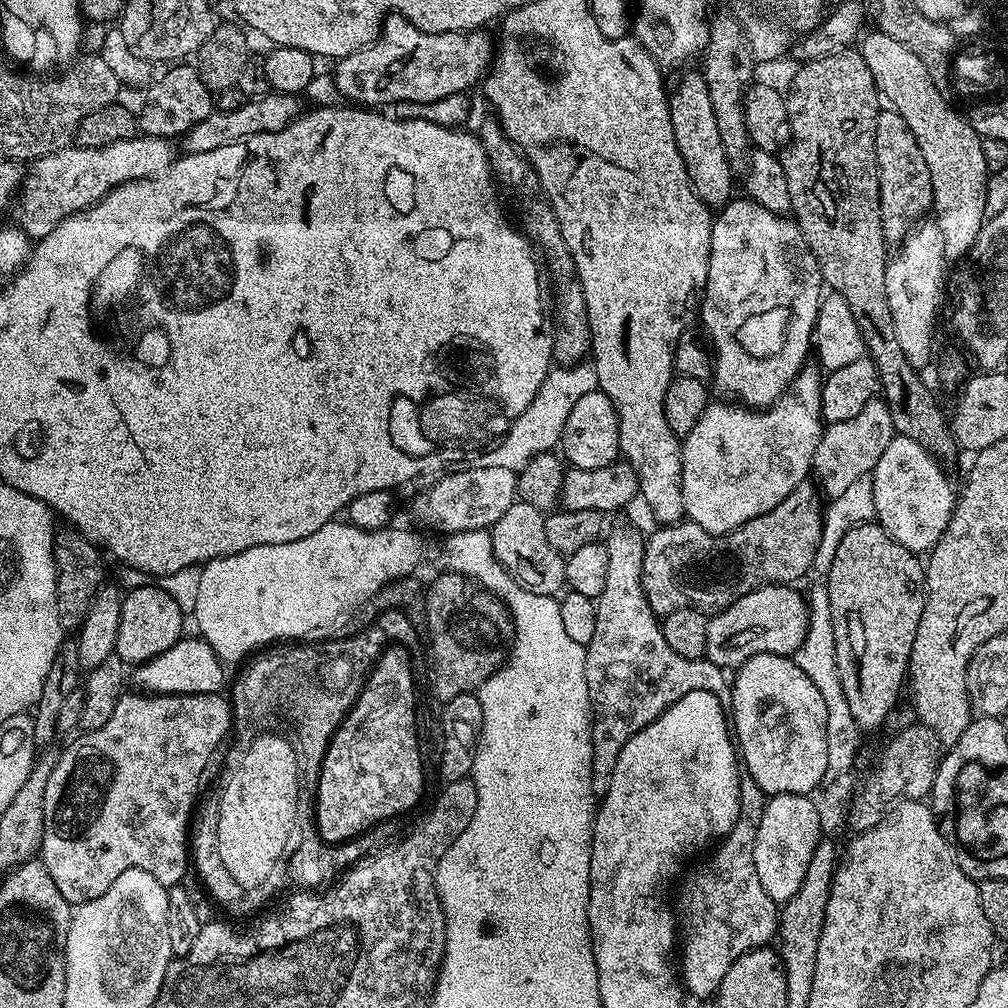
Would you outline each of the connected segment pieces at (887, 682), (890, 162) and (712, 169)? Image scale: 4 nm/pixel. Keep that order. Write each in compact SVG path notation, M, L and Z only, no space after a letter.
M879 522L855 524L846 534L846 538L842 538L842 542L838 542L838 551L834 553L834 562L826 573L826 580L828 580L826 587L830 598L830 618L834 626L838 678L842 682L842 690L846 694L846 703L850 705L850 715L854 717L854 722L858 722L861 733L868 734L868 732L882 727L887 722L888 715L896 708L896 699L900 696L900 687L903 689L906 684L910 650L914 646L914 634L918 634L918 622L922 618L922 610L924 609L924 564L917 553L906 550L906 546L894 542L894 538L890 538L890 534L886 534L886 530Z
M880 110L876 113L874 150L880 183L880 209L882 210L884 239L888 242L893 242L892 240L900 242L923 218L924 211L932 208L930 166L926 166L926 158L922 158L922 150L918 150L918 142L914 134L910 134L910 126L906 126L902 114L891 110L885 110L885 112Z
M699 71L686 73L677 82L676 89L671 89L668 109L670 122L674 126L674 142L678 146L678 154L682 154L682 162L686 162L686 174L690 178L694 194L698 194L698 198L707 208L723 209L734 196L732 192L734 165L722 146L722 138L718 135L718 122L710 106L708 83Z

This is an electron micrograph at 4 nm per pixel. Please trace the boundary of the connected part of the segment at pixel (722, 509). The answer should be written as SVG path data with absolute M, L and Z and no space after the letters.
M805 366L792 379L788 391L763 410L753 410L735 403L709 403L702 418L698 418L694 430L683 437L680 449L685 517L713 536L727 536L735 528L774 510L774 506L778 506L782 498L786 498L800 484L805 483L812 470L814 450L818 450L820 435L826 427L820 414L821 387L821 369Z

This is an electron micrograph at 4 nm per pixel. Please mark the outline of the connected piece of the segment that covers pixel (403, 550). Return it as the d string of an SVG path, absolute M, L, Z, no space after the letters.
M349 522L340 523L322 526L322 530L314 530L310 538L298 538L298 542L250 546L250 550L223 556L221 560L209 560L200 568L194 619L200 627L199 635L225 665L243 661L257 650L277 642L299 641L307 637L304 636L307 632L323 624L331 625L349 608L382 590L384 585L416 572L416 544L410 533L394 526L364 531Z

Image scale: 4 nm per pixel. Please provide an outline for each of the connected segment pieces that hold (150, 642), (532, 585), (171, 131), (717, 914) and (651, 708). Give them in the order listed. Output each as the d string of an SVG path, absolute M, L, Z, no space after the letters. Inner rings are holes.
M144 582L141 588L136 588L132 593L125 595L120 601L122 614L118 622L118 636L116 638L115 655L119 656L128 666L139 666L147 660L153 660L158 654L170 650L185 635L184 620L186 614L162 590L152 582Z
M517 499L516 503L510 506L510 510L506 510L506 514L502 514L502 518L498 518L498 522L491 526L492 550L496 555L496 561L516 584L534 594L556 596L566 584L565 557L561 556L558 550L554 550L550 542L546 542L544 518L545 513Z
M180 62L155 77L147 85L148 93L138 107L138 128L146 136L163 136L165 138L183 137L202 118L214 110L214 93L207 88L199 76L199 70L188 62ZM172 68L172 69L171 69ZM160 76L160 77L159 77Z
M744 774L740 777L740 817L738 822L734 822L734 826L730 830L730 834L719 841L716 853L709 858L705 864L700 864L688 877L684 880L684 885L680 888L680 901L677 902L676 908L680 911L680 924L678 920L678 932L684 935L684 976L682 972L682 984L685 989L688 988L696 996L715 997L719 990L719 983L722 978L726 978L726 970L730 970L730 966L734 966L734 962L738 958L742 958L742 954L746 954L755 948L762 948L773 943L774 937L778 932L778 905L776 901L770 898L770 894L766 894L766 890L762 890L762 882L758 882L758 870L754 870L754 838L758 834L758 826L760 819L764 813L764 805L766 803L766 794L758 786L758 782L754 782L754 778Z
M616 528L606 536L610 563L606 569L606 586L602 594L595 597L596 621L594 622L594 638L585 647L586 654L586 686L592 699L592 789L602 794L608 788L612 778L612 771L616 765L618 754L622 746L626 746L628 739L638 730L642 730L651 720L658 720L660 716L682 694L690 694L690 690L710 690L718 702L728 706L732 702L732 690L729 677L706 658L691 660L682 658L682 654L674 654L670 646L666 646L666 638L662 638L660 620L644 593L640 581L642 574L642 558L644 557L645 533L636 528Z

